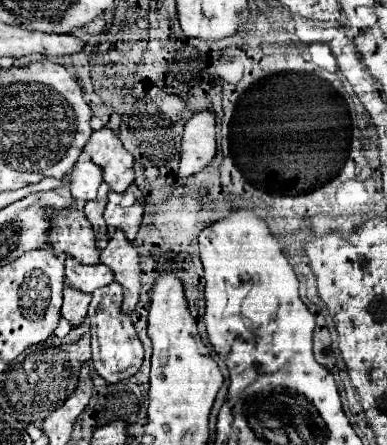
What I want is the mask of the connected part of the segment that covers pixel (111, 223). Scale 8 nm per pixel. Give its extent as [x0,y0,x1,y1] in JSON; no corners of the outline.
[104,193,144,243]

